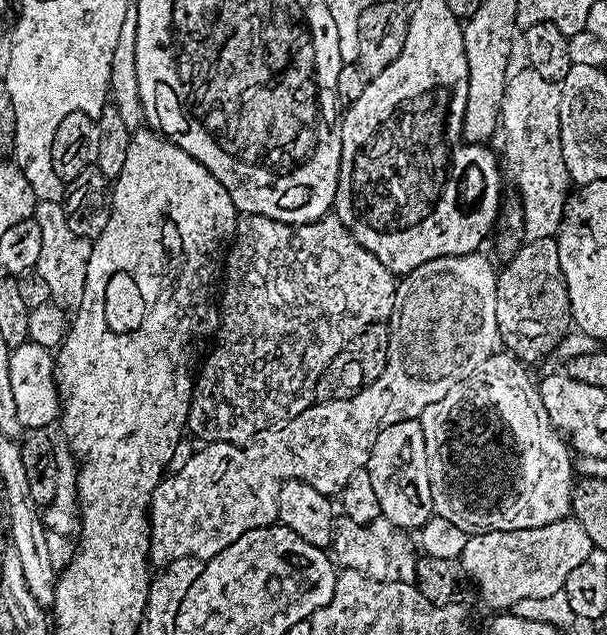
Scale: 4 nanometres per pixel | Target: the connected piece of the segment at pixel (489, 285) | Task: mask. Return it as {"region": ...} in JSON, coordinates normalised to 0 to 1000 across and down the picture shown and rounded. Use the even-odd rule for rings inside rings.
{"region":[[[794,398],[718,405],[685,424],[679,424],[671,433],[661,435],[661,438],[654,441],[649,454],[649,491],[643,494],[639,504],[643,529],[639,531],[639,569],[633,575],[633,587],[626,587],[626,594],[619,594],[619,600],[613,600],[613,606],[606,606],[593,619],[586,619],[580,625],[562,628],[560,631],[517,635],[507,644],[501,644],[501,650],[481,657],[471,666],[448,672],[442,679],[430,679],[430,682],[418,687],[418,690],[404,701],[394,701],[390,698],[343,698],[331,706],[334,710],[329,710],[329,707],[321,709],[310,729],[295,742],[285,743],[272,759],[260,765],[247,783],[244,816],[247,820],[249,888],[260,890],[262,887],[262,890],[272,890],[280,885],[283,877],[290,880],[315,879],[338,883],[353,874],[362,872],[376,858],[382,858],[382,852],[389,852],[402,839],[409,839],[415,833],[446,828],[458,816],[458,778],[461,776],[466,761],[474,754],[493,754],[498,761],[511,764],[514,770],[521,770],[527,776],[545,783],[562,781],[567,764],[573,764],[580,745],[586,745],[601,737],[613,713],[613,701],[631,672],[652,669],[667,660],[689,660],[699,650],[699,644],[705,644],[705,638],[725,631],[725,625],[731,625],[746,609],[758,606],[771,592],[779,591],[783,584],[789,583],[789,580],[799,573],[794,570],[812,556],[814,540],[817,546],[817,542],[822,539],[820,513],[817,512],[819,447],[820,427],[817,420],[812,420],[812,417],[794,403]]]}

